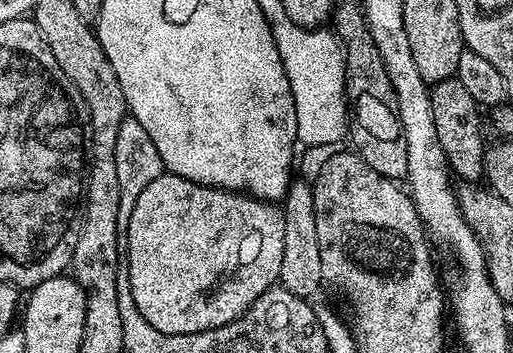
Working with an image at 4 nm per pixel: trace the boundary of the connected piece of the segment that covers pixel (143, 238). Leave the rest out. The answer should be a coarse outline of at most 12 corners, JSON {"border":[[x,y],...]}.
{"border":[[164,174],[133,202],[125,284],[170,336],[276,287],[278,203]]}

